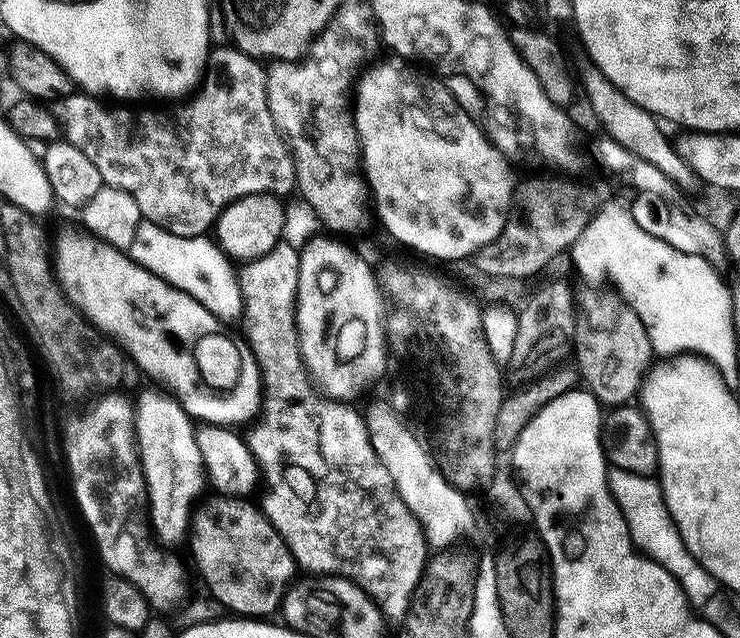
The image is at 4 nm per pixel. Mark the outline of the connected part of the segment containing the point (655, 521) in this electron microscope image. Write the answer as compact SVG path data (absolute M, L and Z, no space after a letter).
M612 468L608 473L608 486L615 501L618 502L623 516L627 520L632 543L637 549L663 566L668 573L682 586L688 601L693 607L699 608L717 591L717 581L713 580L708 571L701 566L682 542L678 534L677 524L673 522L665 506L664 494L659 483L649 476L637 472L624 471L622 468Z

